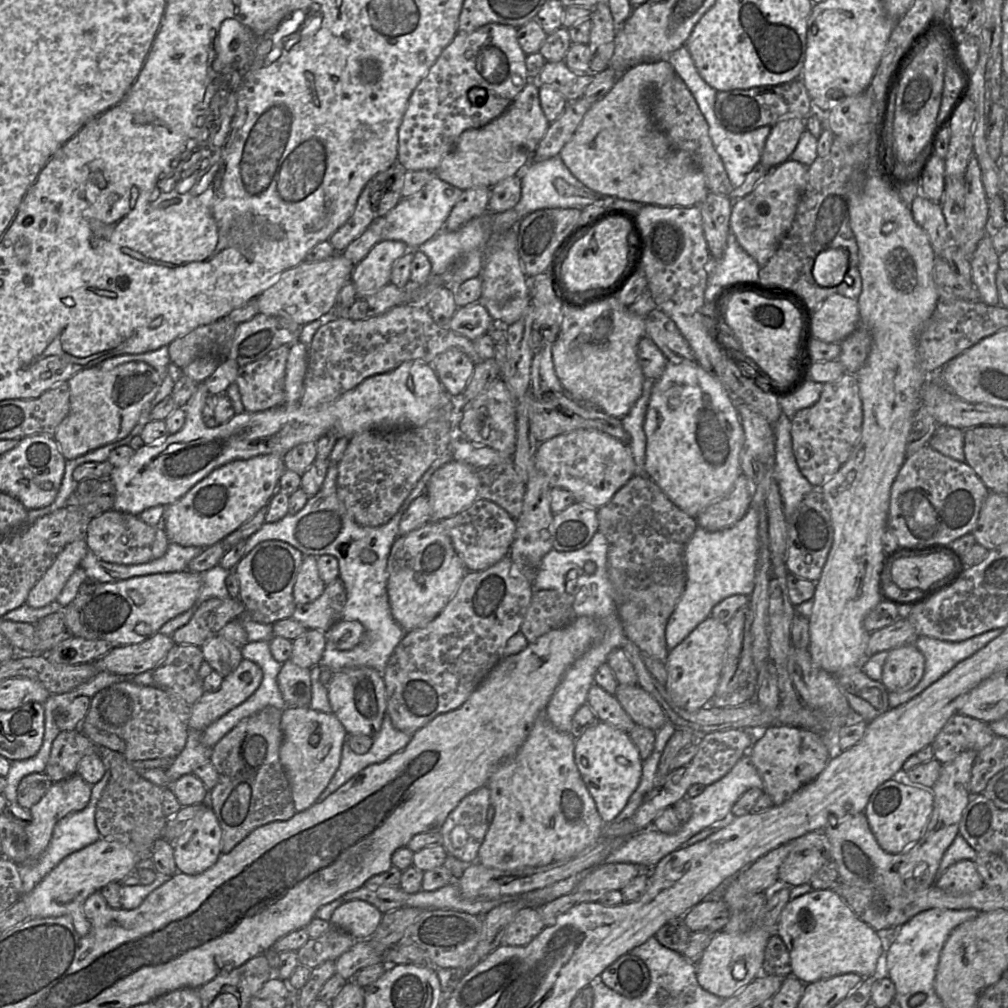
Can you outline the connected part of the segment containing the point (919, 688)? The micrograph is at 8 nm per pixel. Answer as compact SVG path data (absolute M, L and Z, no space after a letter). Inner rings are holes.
M992 629L963 641L945 641L929 636L916 636L913 643L925 657L925 671L921 681L913 689L903 693L888 692L890 708L905 704L938 681L962 660L972 656L1003 629Z

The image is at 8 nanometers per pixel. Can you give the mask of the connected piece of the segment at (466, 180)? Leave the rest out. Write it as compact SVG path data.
M530 80L502 115L483 127L465 130L456 141L453 150L439 164L435 175L462 191L474 187L492 188L506 178L520 176L549 125L540 105L539 83L537 80Z

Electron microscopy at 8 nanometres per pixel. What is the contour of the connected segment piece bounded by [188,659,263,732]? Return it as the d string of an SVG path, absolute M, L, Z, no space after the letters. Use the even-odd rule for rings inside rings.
M242 659L231 674L223 678L217 691L204 692L192 705L189 729L204 731L218 718L243 703L259 687L263 673L253 661Z

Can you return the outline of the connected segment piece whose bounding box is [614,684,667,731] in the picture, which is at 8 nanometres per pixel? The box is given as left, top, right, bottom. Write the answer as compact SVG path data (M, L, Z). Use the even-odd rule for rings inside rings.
M618 684L614 696L636 725L657 731L667 722L660 704L639 685Z

